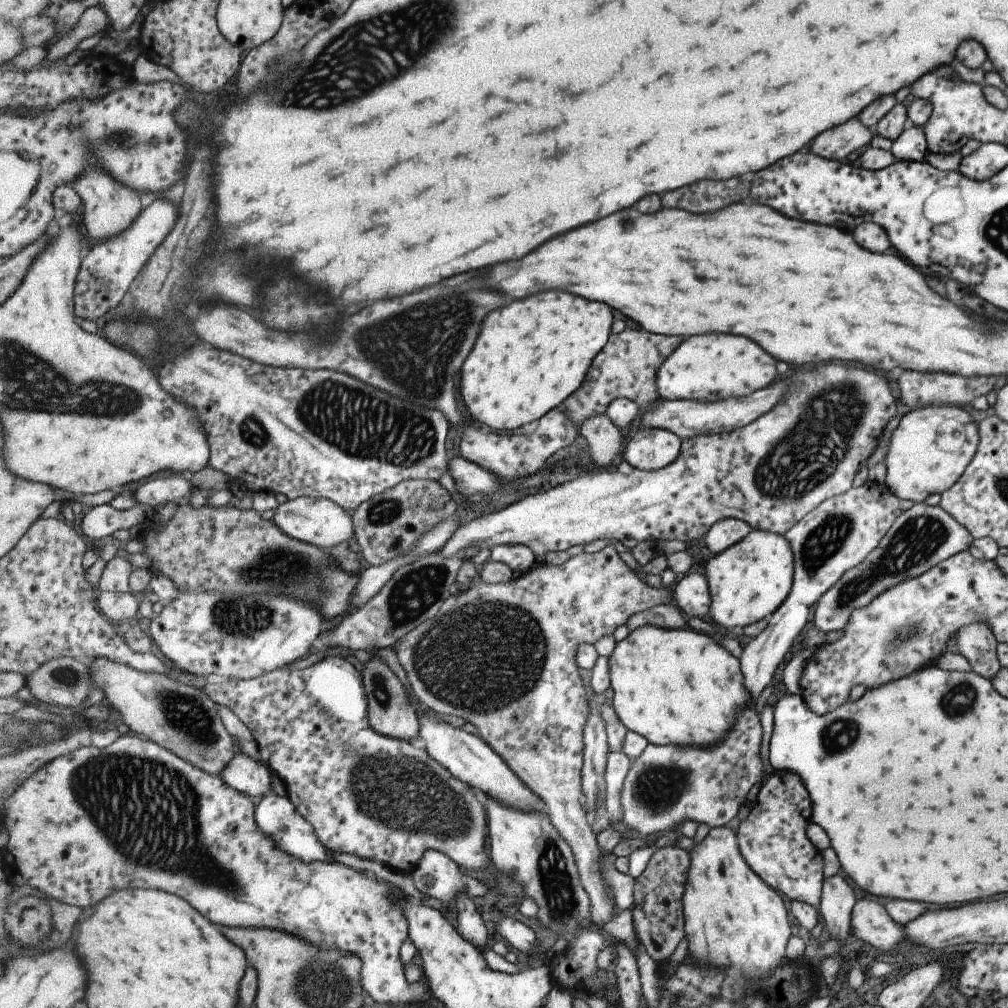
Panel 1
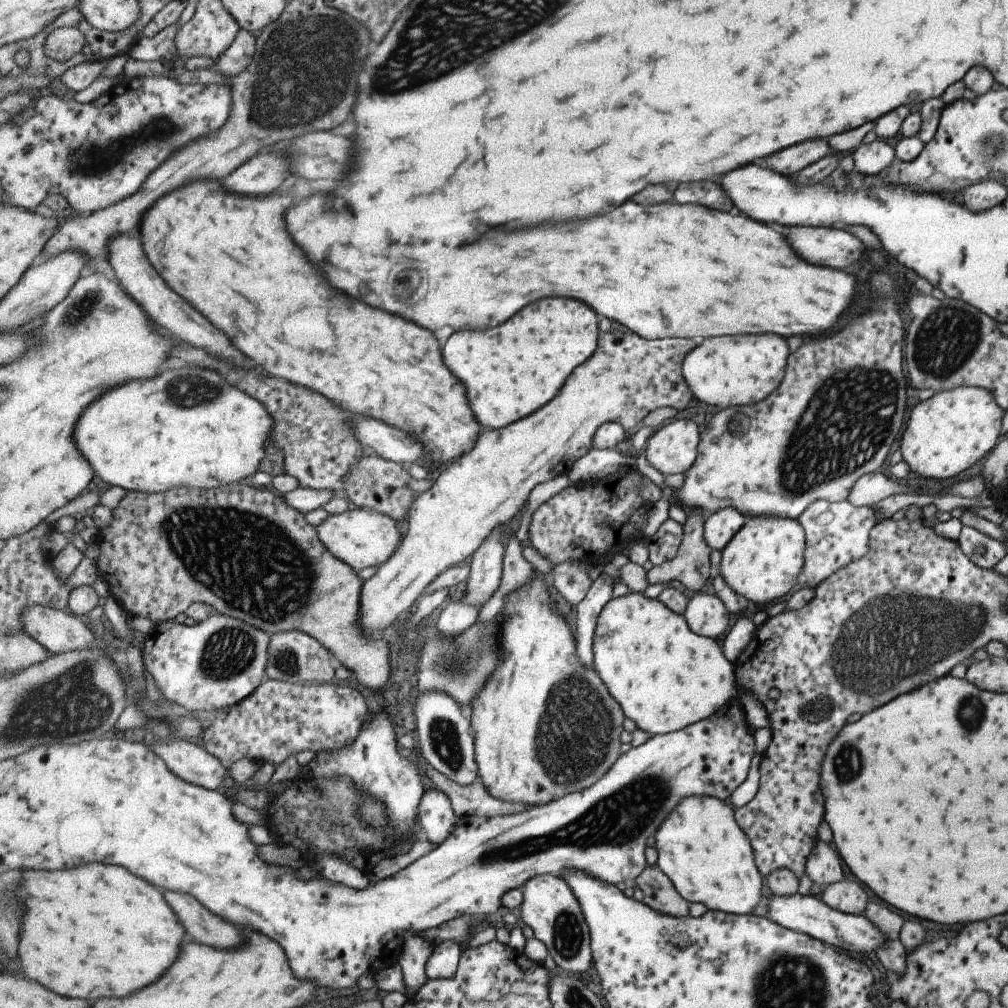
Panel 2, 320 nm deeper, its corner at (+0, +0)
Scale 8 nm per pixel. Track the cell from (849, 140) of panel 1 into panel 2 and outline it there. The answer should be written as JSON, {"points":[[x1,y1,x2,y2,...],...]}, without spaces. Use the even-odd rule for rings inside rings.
{"points":[[807,140,805,144,785,148,785,152,773,152,773,156,765,158,765,166,773,168,773,172,781,172,781,176,791,176,797,170,813,164,817,158,825,156,825,152,825,140]]}

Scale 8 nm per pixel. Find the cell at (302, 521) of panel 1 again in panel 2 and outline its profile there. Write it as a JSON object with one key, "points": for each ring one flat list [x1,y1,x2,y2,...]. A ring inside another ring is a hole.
{"points":[[353,505,344,513,330,515,317,530,332,553,356,571,386,563,396,554,404,534,401,524,387,513]]}

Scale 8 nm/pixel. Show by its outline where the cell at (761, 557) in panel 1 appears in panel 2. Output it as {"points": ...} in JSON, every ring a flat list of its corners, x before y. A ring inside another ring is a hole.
{"points":[[778,516,749,517,745,526,721,551,720,572,739,594,759,606,785,596,804,566,803,527,797,519]]}

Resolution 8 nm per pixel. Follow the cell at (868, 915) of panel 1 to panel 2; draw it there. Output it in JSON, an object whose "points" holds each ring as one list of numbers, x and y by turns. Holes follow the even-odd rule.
{"points":[[846,878,822,886,818,896,830,909,850,915,862,914,867,904,867,894,863,892,863,888]]}

